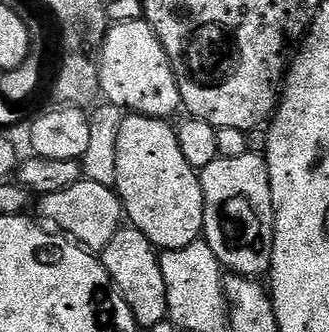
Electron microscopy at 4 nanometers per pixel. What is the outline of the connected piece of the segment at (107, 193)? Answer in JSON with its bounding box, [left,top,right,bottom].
[38,177,125,253]

